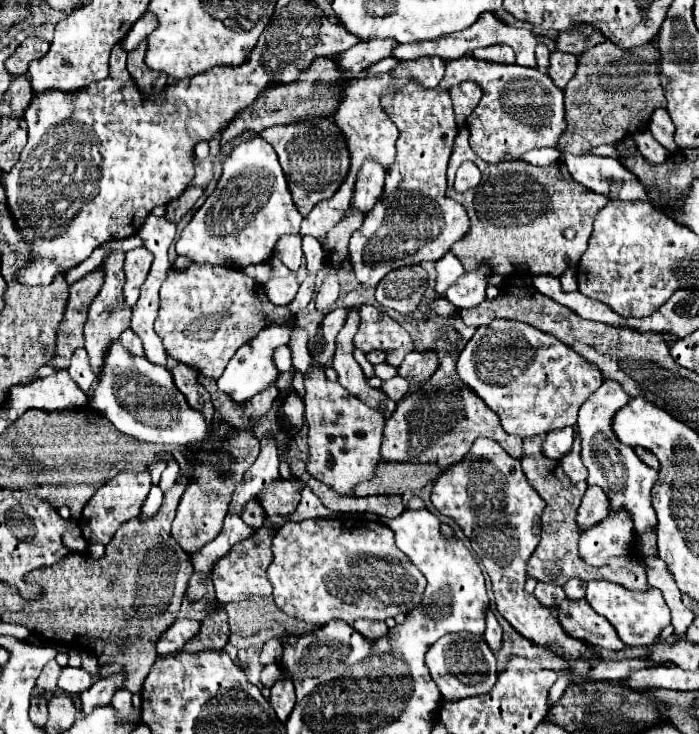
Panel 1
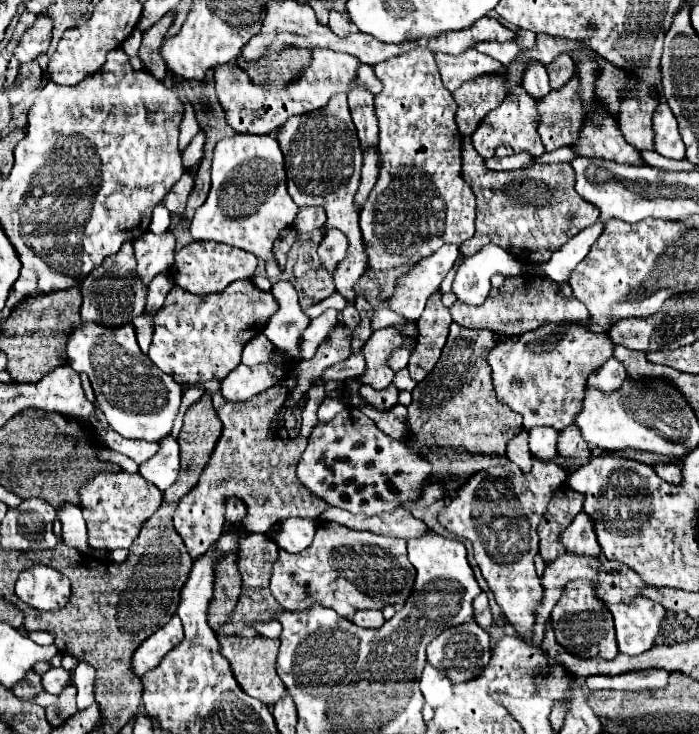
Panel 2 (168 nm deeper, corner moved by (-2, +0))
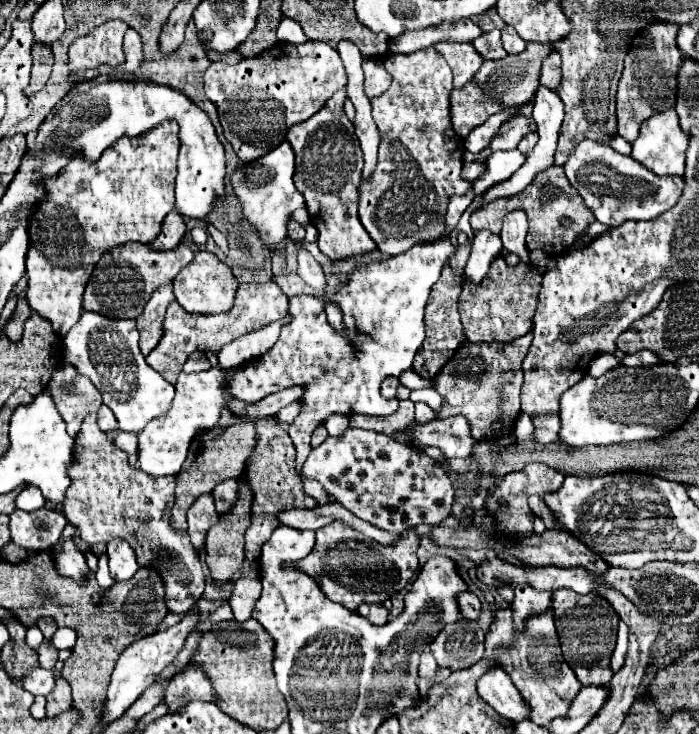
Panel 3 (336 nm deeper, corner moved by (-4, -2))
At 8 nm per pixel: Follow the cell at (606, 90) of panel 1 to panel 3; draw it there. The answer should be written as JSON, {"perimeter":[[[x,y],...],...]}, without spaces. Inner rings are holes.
{"perimeter":[[[516,117],[516,119],[512,119],[512,121],[508,121],[508,123],[504,123],[502,125],[502,129],[498,131],[498,135],[494,137],[494,141],[492,141],[492,145],[486,149],[486,151],[482,151],[482,155],[478,157],[478,155],[470,155],[468,151],[464,153],[464,161],[468,163],[468,161],[476,161],[476,159],[480,159],[480,161],[484,161],[492,151],[496,151],[496,149],[516,149],[516,145],[520,143],[520,139],[526,135],[526,133],[532,133],[536,129],[536,121],[532,119],[532,117]]]}

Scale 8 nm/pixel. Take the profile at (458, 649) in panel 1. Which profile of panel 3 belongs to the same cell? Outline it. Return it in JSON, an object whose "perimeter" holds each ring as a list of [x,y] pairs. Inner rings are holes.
{"perimeter":[[[460,619],[438,633],[430,643],[430,651],[438,665],[452,673],[468,669],[484,655],[484,631],[476,621]]]}

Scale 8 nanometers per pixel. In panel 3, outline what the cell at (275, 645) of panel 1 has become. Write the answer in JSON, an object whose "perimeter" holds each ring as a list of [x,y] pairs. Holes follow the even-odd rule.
{"perimeter":[[[252,569],[234,583],[234,591],[232,591],[232,597],[230,597],[230,607],[232,607],[234,619],[238,623],[246,623],[250,619],[254,603],[260,597],[260,591],[262,591],[260,579]]]}

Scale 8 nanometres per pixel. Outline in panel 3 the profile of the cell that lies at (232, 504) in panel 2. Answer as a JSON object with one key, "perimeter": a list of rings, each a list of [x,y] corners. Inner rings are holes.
{"perimeter":[[[238,479],[222,481],[220,485],[214,487],[212,495],[214,495],[214,503],[216,503],[218,513],[220,515],[228,513],[236,505],[236,499],[238,499]]]}

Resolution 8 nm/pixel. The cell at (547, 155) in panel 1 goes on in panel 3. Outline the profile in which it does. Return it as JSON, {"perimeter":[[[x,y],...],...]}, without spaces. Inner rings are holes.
{"perimeter":[[[476,161],[466,163],[464,169],[462,169],[462,177],[468,179],[468,181],[476,181],[480,175],[484,175],[484,163],[486,161],[482,161],[482,163],[476,163]]]}

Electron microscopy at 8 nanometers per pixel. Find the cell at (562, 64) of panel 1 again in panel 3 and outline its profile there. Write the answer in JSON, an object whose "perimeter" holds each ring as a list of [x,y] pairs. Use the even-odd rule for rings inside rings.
{"perimeter":[[[552,51],[546,59],[544,59],[544,65],[542,65],[542,75],[540,75],[540,83],[546,85],[548,89],[552,91],[558,91],[560,87],[560,53],[558,51]]]}

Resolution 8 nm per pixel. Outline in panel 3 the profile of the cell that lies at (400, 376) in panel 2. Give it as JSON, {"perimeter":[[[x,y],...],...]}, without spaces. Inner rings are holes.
{"perimeter":[[[416,389],[416,391],[412,391],[410,399],[412,399],[414,403],[416,403],[416,401],[428,403],[434,413],[440,411],[440,407],[442,407],[442,399],[440,399],[440,395],[438,395],[434,389]]]}

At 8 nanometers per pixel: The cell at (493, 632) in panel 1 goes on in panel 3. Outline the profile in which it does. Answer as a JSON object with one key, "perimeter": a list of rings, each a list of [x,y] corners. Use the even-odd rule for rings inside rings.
{"perimeter":[[[460,593],[458,605],[460,605],[460,613],[462,613],[464,619],[476,621],[482,613],[482,601],[474,593]]]}

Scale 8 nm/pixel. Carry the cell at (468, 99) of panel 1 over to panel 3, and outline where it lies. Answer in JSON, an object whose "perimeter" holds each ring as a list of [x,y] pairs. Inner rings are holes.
{"perimeter":[[[528,43],[528,47],[518,55],[508,55],[498,61],[484,61],[470,83],[452,91],[450,113],[456,135],[466,137],[474,127],[482,125],[486,117],[498,113],[502,107],[528,103],[540,85],[540,65],[550,51],[554,51],[554,47],[548,43]]]}

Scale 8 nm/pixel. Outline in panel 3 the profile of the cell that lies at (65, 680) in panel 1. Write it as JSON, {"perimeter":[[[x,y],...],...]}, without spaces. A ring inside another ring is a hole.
{"perimeter":[[[36,667],[32,673],[28,673],[28,677],[22,679],[22,687],[32,695],[48,695],[54,685],[56,685],[54,671],[46,671],[42,667]]]}

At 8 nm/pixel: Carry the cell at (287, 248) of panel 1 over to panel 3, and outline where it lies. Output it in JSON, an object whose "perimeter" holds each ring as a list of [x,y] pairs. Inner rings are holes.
{"perimeter":[[[330,415],[326,421],[324,421],[324,427],[328,429],[328,435],[332,437],[340,437],[342,431],[348,427],[350,419],[346,415]]]}

